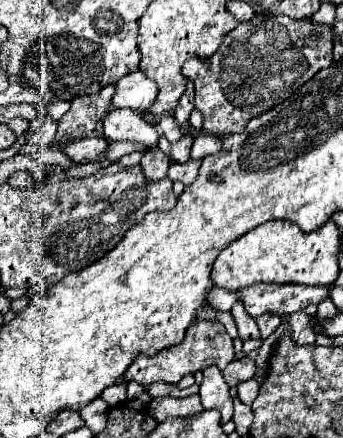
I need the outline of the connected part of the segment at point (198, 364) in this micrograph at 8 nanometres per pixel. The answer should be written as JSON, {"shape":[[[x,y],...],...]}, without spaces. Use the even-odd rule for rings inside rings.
{"shape":[[[196,320],[184,340],[178,344],[178,346],[172,346],[172,348],[166,348],[154,356],[146,356],[146,354],[140,354],[132,364],[130,368],[126,370],[124,378],[126,382],[128,380],[136,380],[138,384],[152,384],[152,382],[168,382],[168,384],[176,384],[182,376],[186,374],[194,374],[198,370],[204,370],[206,366],[214,364],[218,366],[220,370],[226,368],[228,362],[234,360],[234,346],[232,346],[232,338],[228,336],[228,332],[224,330],[224,326],[220,322],[210,322],[210,320]]]}

